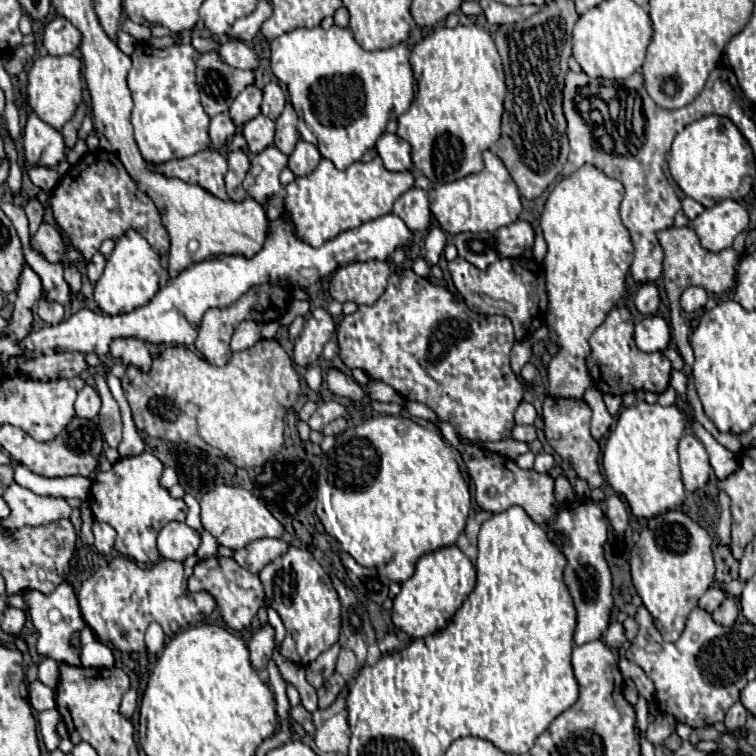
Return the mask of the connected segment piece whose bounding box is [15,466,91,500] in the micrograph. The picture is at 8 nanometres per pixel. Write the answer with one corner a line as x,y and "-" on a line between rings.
19,466
15,468
15,482
29,488
39,496
53,496
53,498
81,498
89,494
91,480
85,476
65,476
65,478
45,478
33,474
31,470

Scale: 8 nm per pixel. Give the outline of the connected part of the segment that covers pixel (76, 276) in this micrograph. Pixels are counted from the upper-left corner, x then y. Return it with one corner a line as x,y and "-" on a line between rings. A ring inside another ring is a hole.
65,264
65,280
71,286
71,292
77,294
81,288
81,272
77,270
75,264

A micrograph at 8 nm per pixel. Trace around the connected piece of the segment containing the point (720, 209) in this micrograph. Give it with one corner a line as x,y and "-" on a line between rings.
723,200
713,208
705,208
703,214
691,220
691,226
697,232
703,248
721,252
733,244
739,232
747,230
749,214
735,200

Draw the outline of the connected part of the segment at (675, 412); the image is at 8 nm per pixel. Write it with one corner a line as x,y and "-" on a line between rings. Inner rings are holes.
637,402
635,406
623,408
617,420
615,430
607,438
607,446
603,452
603,468
607,482
613,486
613,490
621,496
631,506
631,512
637,518
651,518
659,512
673,510
683,504
685,500
685,488
681,482
681,472
679,472
679,458
677,458
677,444
681,436
685,434
685,414
673,404
673,406
661,406
661,404
647,404
647,402

